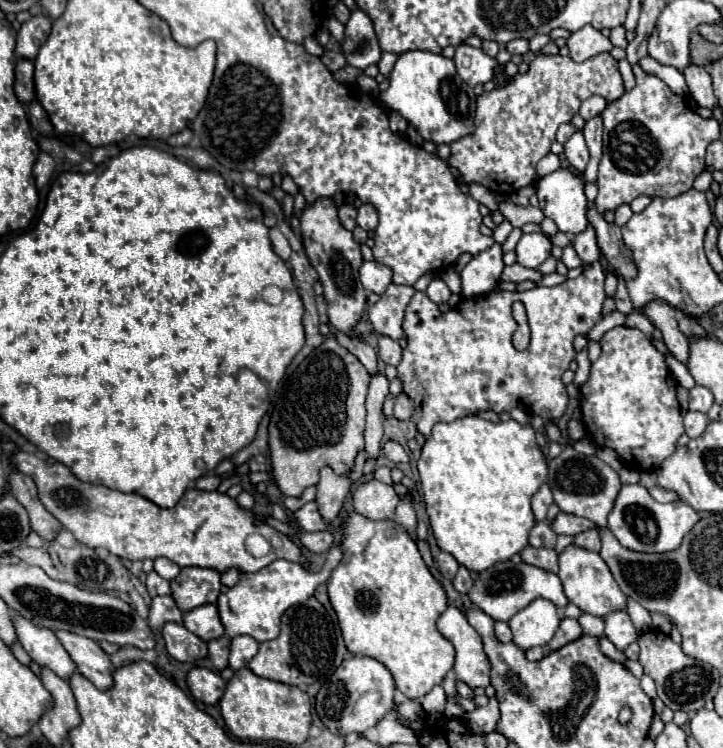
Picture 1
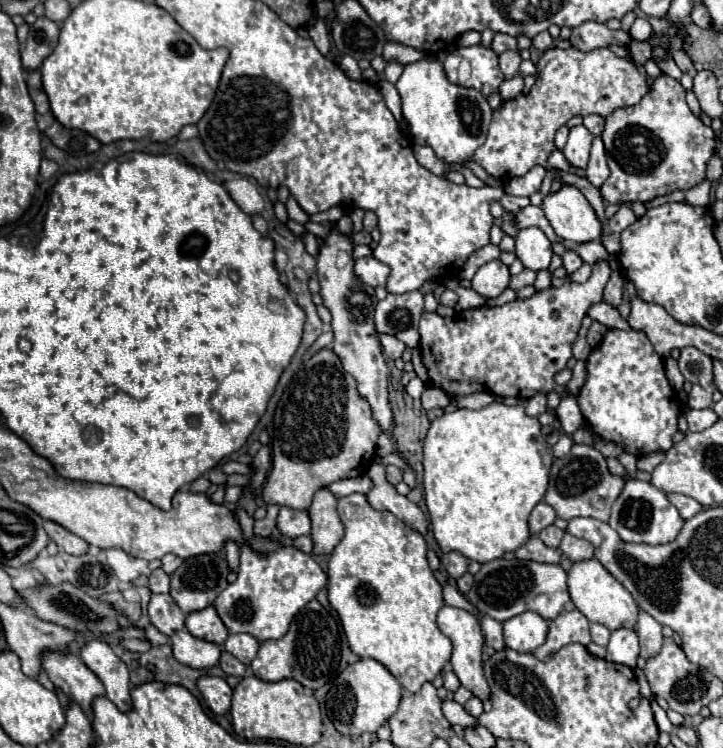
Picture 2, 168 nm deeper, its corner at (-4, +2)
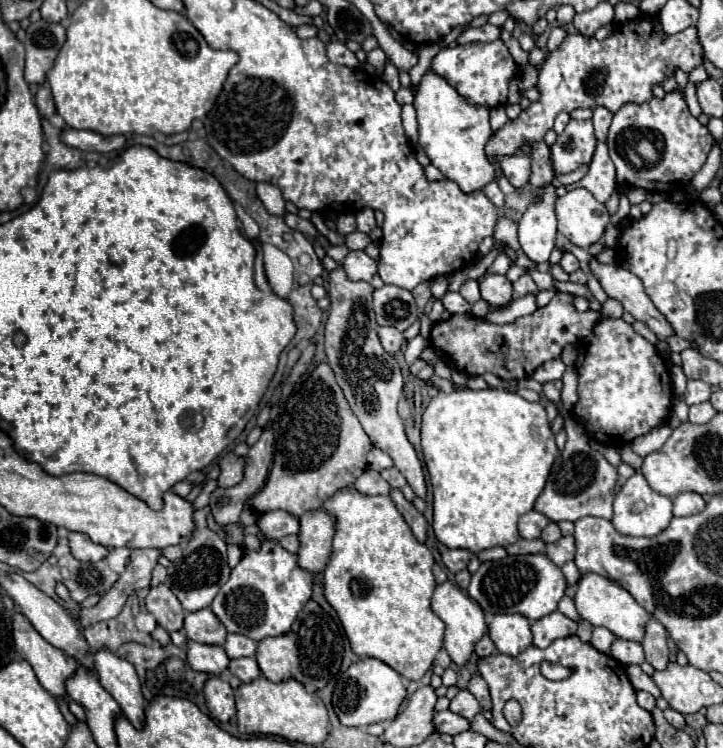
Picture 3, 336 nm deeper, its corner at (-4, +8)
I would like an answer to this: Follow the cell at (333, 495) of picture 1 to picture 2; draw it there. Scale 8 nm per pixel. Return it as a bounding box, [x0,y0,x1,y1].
[309,488,345,554]

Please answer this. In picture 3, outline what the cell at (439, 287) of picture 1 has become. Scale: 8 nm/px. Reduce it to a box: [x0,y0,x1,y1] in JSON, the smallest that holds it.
[441,292,471,314]

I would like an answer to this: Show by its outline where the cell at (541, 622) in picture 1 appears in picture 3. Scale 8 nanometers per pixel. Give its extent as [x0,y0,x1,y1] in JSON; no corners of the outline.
[489,614,533,656]

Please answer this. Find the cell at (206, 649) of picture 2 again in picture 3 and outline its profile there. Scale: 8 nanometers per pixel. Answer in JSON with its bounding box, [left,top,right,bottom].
[185,640,229,676]

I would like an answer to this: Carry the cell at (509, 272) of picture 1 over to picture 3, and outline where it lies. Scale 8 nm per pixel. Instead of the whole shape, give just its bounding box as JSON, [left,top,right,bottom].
[513,274,539,298]

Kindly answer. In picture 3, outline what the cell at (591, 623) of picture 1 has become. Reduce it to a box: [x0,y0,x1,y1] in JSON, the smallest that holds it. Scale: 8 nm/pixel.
[591,626,615,654]

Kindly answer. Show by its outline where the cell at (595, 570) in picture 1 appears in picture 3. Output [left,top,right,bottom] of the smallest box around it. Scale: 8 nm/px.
[573,572,649,642]

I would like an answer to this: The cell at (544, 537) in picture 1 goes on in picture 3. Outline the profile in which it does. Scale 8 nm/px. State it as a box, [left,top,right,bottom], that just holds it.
[541,522,561,542]

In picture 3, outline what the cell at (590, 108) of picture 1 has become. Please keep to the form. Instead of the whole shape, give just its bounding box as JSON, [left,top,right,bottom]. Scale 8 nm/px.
[593,108,613,142]

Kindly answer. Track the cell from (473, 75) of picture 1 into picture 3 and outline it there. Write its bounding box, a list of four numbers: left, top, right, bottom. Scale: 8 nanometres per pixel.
[431,40,515,108]

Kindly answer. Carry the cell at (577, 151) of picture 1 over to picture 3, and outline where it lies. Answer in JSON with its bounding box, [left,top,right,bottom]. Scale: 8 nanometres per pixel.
[551,120,595,174]

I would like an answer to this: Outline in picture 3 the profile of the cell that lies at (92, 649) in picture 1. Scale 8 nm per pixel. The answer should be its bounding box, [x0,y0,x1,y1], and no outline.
[95,648,145,728]

